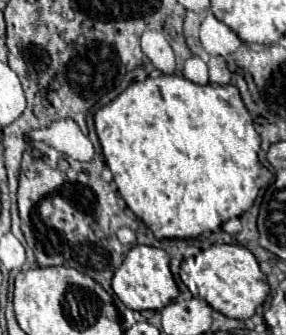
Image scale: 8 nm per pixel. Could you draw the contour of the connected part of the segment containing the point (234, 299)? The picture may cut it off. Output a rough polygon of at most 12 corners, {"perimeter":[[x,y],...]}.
{"perimeter":[[212,245],[181,264],[192,297],[248,319],[270,285],[242,245]]}

